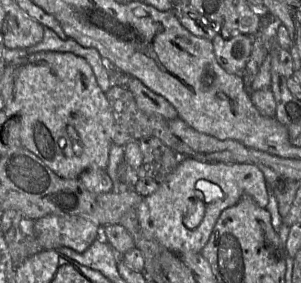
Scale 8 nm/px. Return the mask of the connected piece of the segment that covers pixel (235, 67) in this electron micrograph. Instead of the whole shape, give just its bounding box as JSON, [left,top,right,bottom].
[212,34,253,74]

